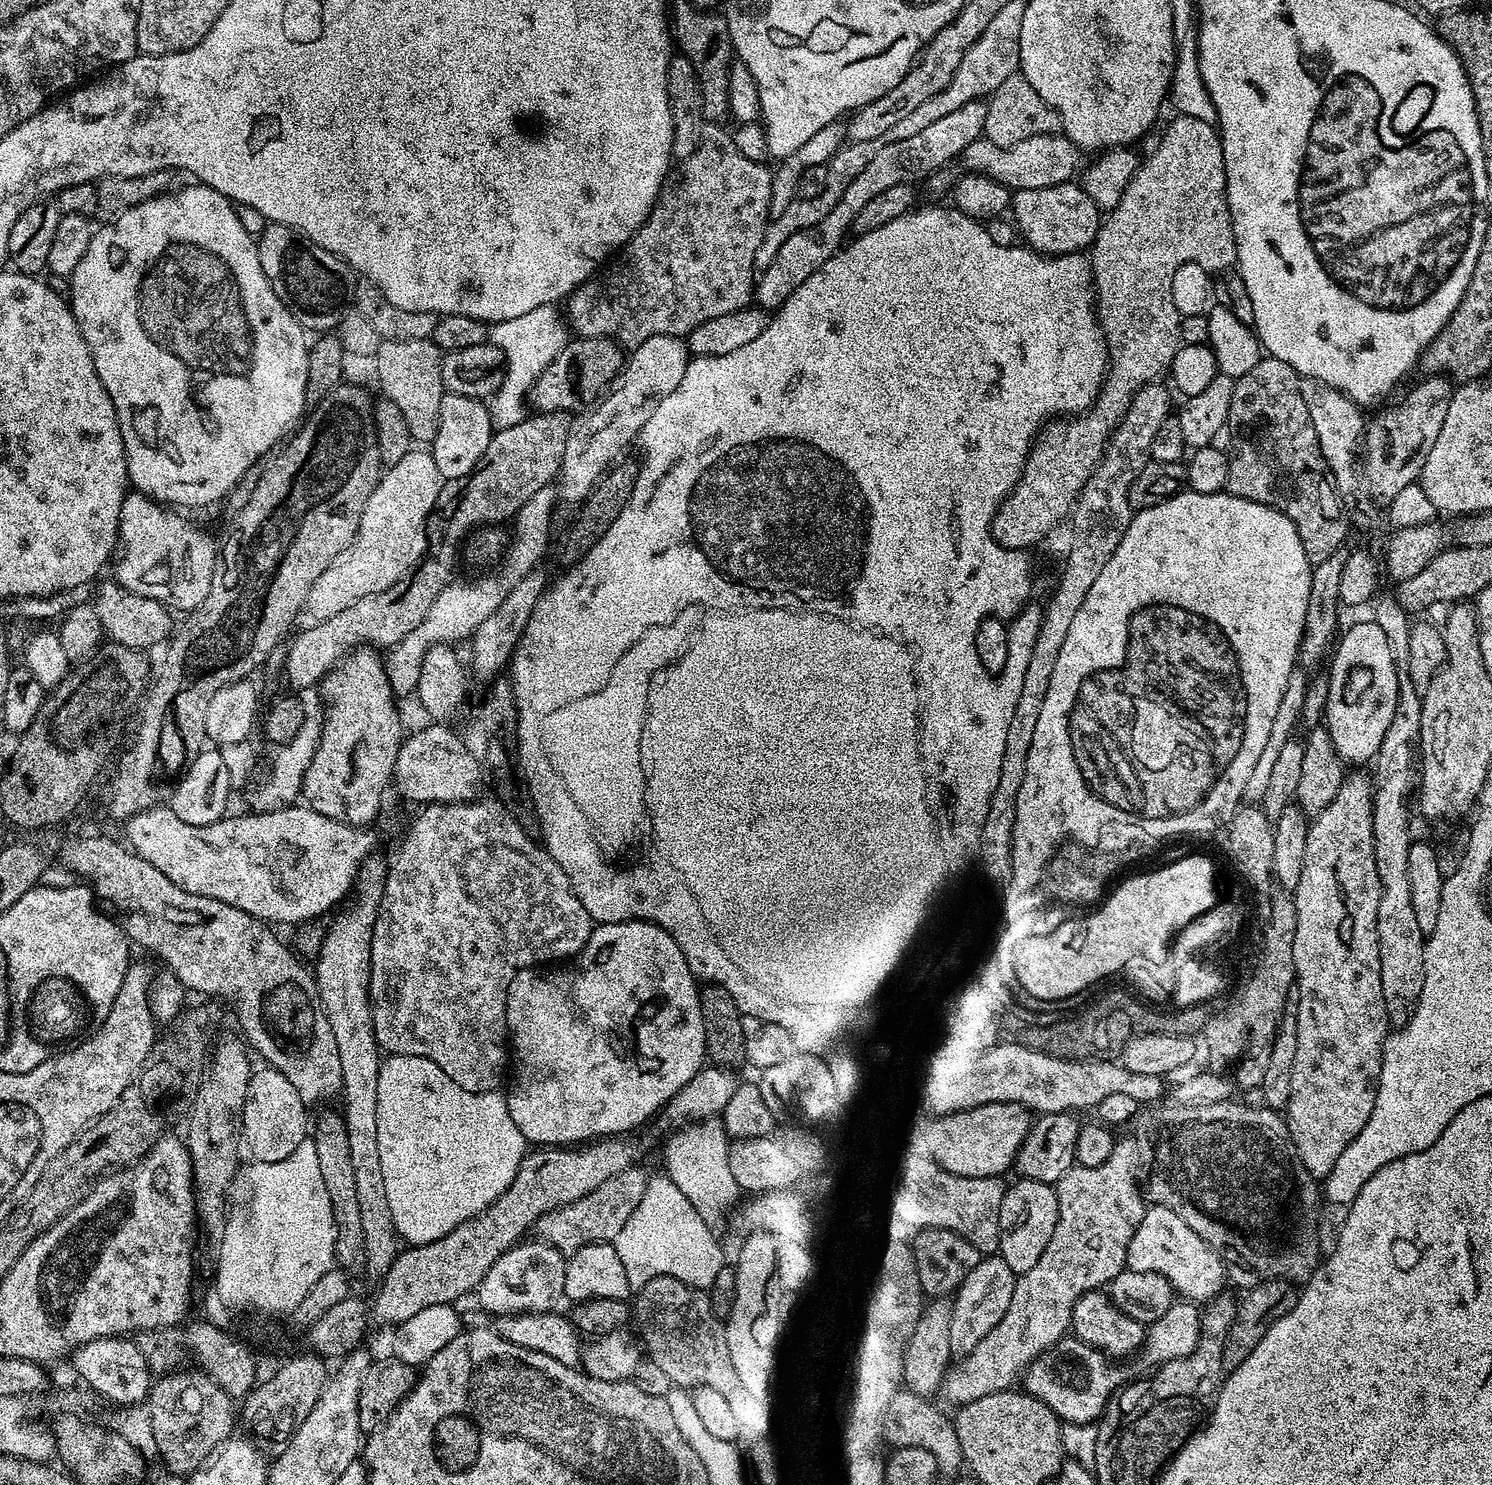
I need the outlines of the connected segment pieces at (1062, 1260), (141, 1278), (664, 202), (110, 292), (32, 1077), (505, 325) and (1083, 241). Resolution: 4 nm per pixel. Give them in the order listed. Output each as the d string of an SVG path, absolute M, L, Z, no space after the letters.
M1110 1154L1109 1160L1102 1162L1102 1166L1073 1166L1054 1184L1058 1198L1058 1222L1046 1250L1042 1250L1042 1258L1038 1258L1030 1271L1015 1277L1013 1297L998 1324L974 1346L968 1356L957 1359L947 1370L942 1392L954 1406L970 1403L996 1391L1011 1389L1033 1360L1065 1339L1070 1328L1071 1312L1080 1296L1111 1285L1113 1278L1124 1271L1130 1238L1134 1238L1134 1230L1138 1222L1142 1222L1146 1200L1132 1190L1128 1172L1113 1162L1117 1157Z
M168 1133L160 1135L148 1153L133 1164L101 1175L104 1177L98 1183L95 1181L76 1202L78 1210L72 1216L86 1216L91 1222L108 1220L110 1224L110 1234L100 1248L100 1262L79 1294L88 1296L88 1304L76 1308L76 1337L84 1341L90 1336L98 1339L133 1330L179 1325L188 1316L188 1307L192 1304L192 1279L196 1276L196 1264L192 1261L196 1252L196 1228L198 1232L196 1189L192 1186L188 1145L181 1137Z
M705 123L694 154L690 154L690 158L686 158L679 167L680 173L676 177L673 175L671 178L665 179L664 185L660 188L658 198L646 218L646 222L633 234L632 239L624 245L619 253L620 264L614 265L613 268L605 267L603 269L603 272L605 271L604 277L602 277L602 272L602 275L595 283L589 282L583 285L582 290L577 290L567 297L568 316L566 312L566 320L570 328L570 323L572 323L572 328L576 331L573 333L577 337L615 340L621 348L631 350L637 348L642 342L646 342L646 338L654 338L655 336L687 337L688 333L693 332L698 326L702 326L702 322L710 322L710 318L718 318L721 314L730 314L731 312L737 312L739 308L749 307L750 301L754 296L752 264L755 265L757 263L756 251L758 246L762 246L762 238L764 237L764 232L768 229L770 219L768 206L770 204L770 190L772 189L772 172L768 168L769 165L767 163L750 162L750 158L745 158L738 151L738 146L734 146L732 132L729 129L724 129L724 126L719 123Z
M188 182L185 188L180 188L177 192L169 190L163 196L156 196L126 210L114 222L97 227L92 233L90 246L86 246L86 254L82 254L82 262L78 262L78 266L74 266L72 271L70 307L78 322L78 330L82 330L82 338L86 338L86 346L94 358L98 378L110 402L114 402L131 487L139 495L148 496L158 504L185 510L184 508L204 508L207 504L218 503L219 500L221 503L233 491L246 470L271 447L279 445L305 415L310 344L308 340L304 341L305 329L290 314L278 294L274 294L262 270L257 243L257 237L251 236L242 226L242 222L238 222L233 201L218 194L218 190L207 188L205 184Z
M138 955L129 961L113 1005L97 1023L98 1028L73 1050L57 1058L47 1057L38 1066L26 1070L28 1080L24 1080L24 1088L31 1087L33 1104L42 1106L44 1125L48 1127L43 1140L48 1144L60 1144L64 1149L83 1135L102 1114L118 1106L125 1090L135 1083L151 1057L157 1025L148 994L155 983L158 966L151 955Z
M551 304L538 306L538 310L530 310L530 314L521 314L518 318L491 325L491 343L502 350L506 365L502 386L490 400L492 422L497 429L509 428L526 419L524 404L526 408L526 401L536 379L540 377L542 370L546 370L546 366L550 366L550 362L566 343L565 325L562 323L561 313L559 316L556 310Z
M1069 182L1058 186L1042 186L1040 190L1013 191L1010 196L1010 216L1016 219L1016 224L1024 235L1023 243L1033 252L1038 252L1041 256L1070 256L1091 249L1096 240L1096 232L1100 229L1102 212L1079 183Z

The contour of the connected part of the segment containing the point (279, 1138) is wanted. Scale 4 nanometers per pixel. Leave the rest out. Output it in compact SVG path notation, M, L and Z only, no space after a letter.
M271 1066L255 1069L248 1080L246 1102L243 1104L243 1130L241 1132L245 1149L252 1154L251 1159L255 1163L273 1164L288 1158L290 1154L296 1152L298 1146L307 1137L306 1132L306 1111L307 1105L280 1071Z

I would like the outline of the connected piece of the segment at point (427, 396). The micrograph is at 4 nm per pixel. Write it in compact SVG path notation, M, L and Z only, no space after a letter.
M397 338L385 340L374 357L376 380L383 399L394 402L406 420L413 441L431 442L438 434L438 414L444 397L442 382L442 351L432 338Z

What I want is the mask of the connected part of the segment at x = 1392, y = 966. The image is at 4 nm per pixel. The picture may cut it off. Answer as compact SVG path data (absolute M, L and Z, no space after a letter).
M1404 656L1404 664L1394 660L1398 674L1398 705L1390 718L1390 727L1380 747L1379 763L1384 765L1374 777L1372 793L1372 837L1374 838L1374 862L1378 866L1378 878L1382 886L1382 902L1378 902L1378 942L1382 962L1382 994L1388 1004L1393 1025L1403 1026L1408 1020L1409 1009L1422 994L1424 981L1424 941L1426 933L1418 926L1418 914L1414 910L1414 898L1410 894L1410 870L1408 862L1412 848L1412 836L1408 833L1408 795L1413 795L1418 780L1418 768L1414 761L1418 752L1414 745L1420 738L1421 702L1420 690L1413 686L1409 676L1410 656Z

